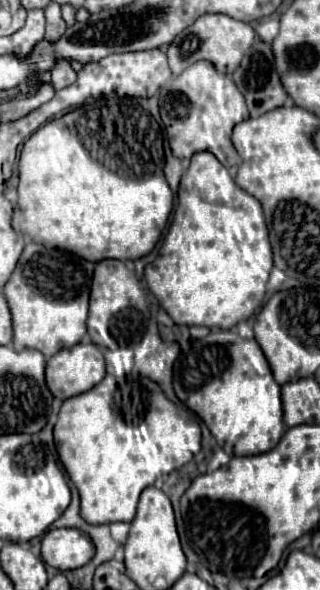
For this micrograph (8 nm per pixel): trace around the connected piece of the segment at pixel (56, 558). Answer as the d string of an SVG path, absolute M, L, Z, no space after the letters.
M55 528L41 540L43 560L57 570L75 570L85 566L95 554L91 538L77 528Z

